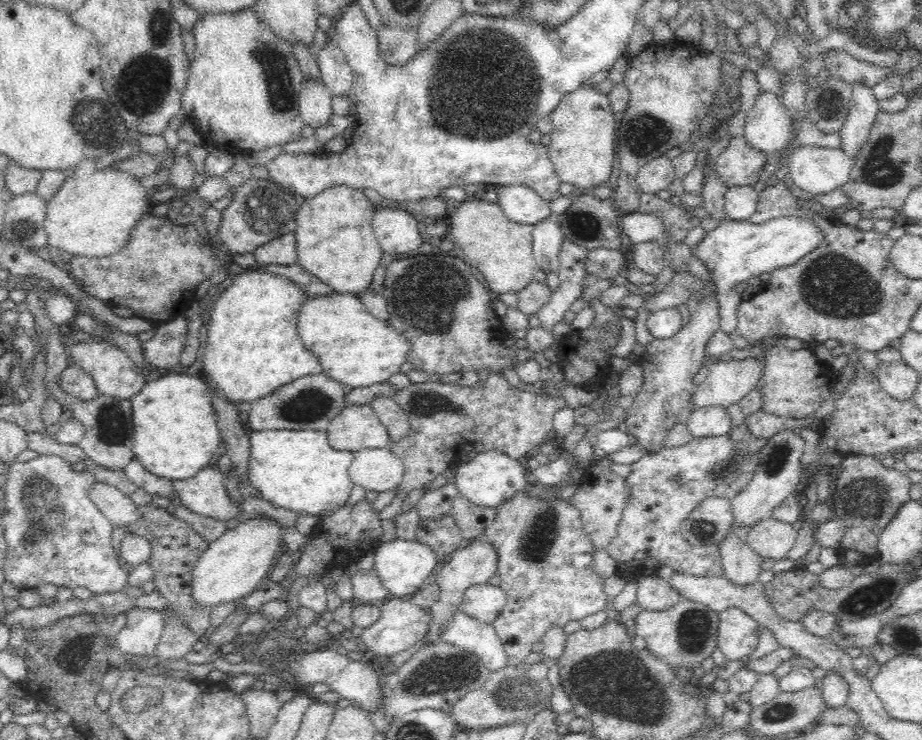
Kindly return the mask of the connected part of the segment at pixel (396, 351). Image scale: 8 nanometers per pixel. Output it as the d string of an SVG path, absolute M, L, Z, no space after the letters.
M333 292L329 296L310 297L298 312L297 328L297 334L304 347L318 357L321 373L339 382L347 390L372 386L388 380L392 374L400 370L400 365L407 361L406 356L411 350L410 342L400 332L397 332L389 322L369 314L364 304L354 294Z

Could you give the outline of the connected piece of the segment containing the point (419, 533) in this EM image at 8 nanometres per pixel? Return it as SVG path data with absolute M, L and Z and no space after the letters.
M450 513L439 519L419 518L415 529L415 541L425 543L435 553L436 561L448 560L456 550L466 547L468 542L460 532Z

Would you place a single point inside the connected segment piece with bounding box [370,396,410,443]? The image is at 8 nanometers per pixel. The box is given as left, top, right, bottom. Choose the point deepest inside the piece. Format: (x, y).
(390, 415)

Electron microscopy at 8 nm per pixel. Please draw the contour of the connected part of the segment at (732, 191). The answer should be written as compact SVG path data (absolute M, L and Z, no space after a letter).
M729 186L726 189L725 211L734 221L748 221L757 209L759 192L752 186Z

